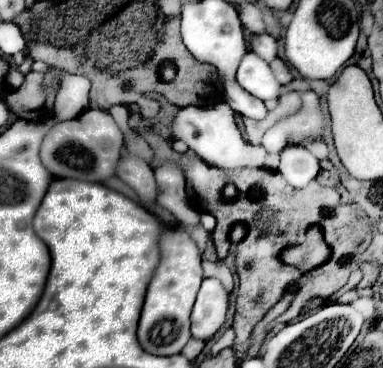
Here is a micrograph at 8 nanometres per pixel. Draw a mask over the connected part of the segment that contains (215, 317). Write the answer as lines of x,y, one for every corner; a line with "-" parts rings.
203,279
193,313
191,333
195,339
209,341
225,323
229,309
229,293
219,279

